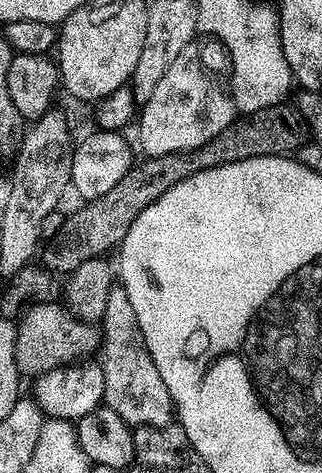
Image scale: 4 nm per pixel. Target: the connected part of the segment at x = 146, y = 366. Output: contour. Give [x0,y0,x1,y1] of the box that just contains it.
[99,285,174,428]

